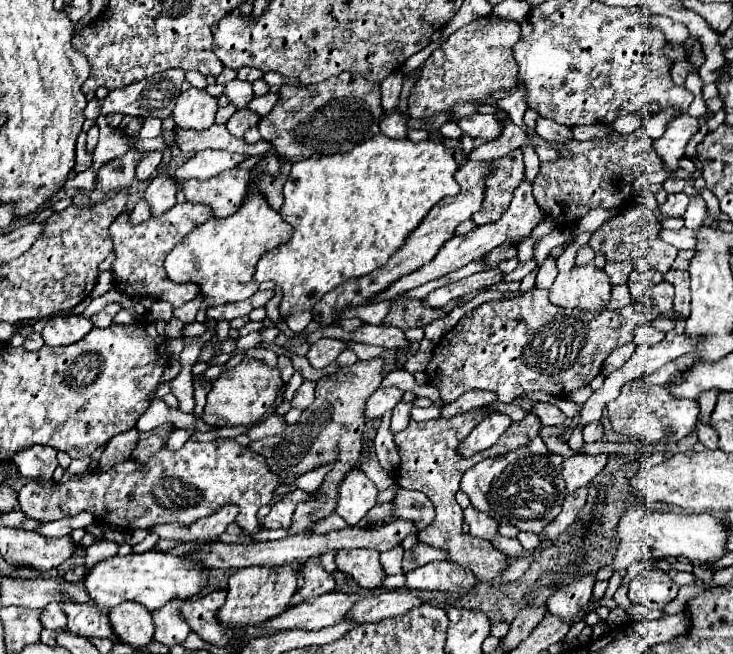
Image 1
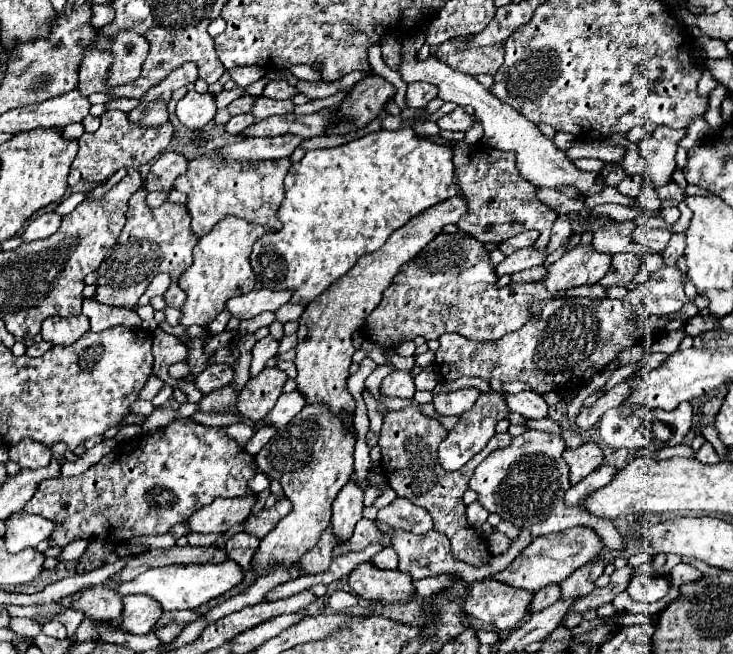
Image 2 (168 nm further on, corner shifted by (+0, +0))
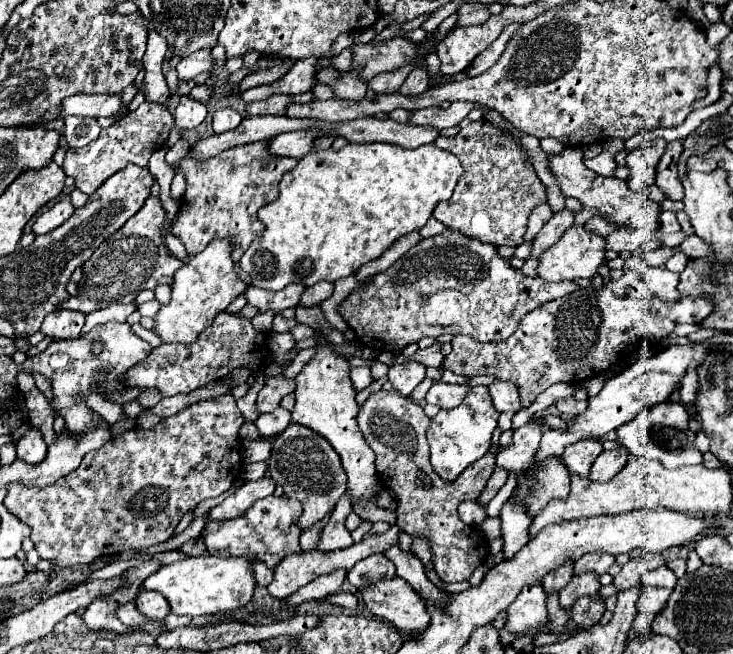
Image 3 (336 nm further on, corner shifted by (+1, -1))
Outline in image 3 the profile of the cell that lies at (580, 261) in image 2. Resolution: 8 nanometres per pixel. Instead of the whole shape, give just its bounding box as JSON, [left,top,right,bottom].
[537,225,605,281]

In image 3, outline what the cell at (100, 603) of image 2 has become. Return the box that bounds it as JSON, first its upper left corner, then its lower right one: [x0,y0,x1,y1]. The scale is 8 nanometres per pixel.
[117,603,147,627]

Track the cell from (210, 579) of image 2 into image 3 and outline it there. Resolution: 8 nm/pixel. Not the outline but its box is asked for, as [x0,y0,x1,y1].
[143,555,255,615]

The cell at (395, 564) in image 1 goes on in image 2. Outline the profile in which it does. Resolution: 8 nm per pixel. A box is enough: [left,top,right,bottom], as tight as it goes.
[372,546,398,570]

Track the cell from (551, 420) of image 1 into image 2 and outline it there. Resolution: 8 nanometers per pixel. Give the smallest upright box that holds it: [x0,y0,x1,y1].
[506,392,548,418]

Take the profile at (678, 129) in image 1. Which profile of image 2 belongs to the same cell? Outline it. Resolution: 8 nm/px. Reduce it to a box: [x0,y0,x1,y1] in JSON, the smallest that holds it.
[638,126,686,186]

